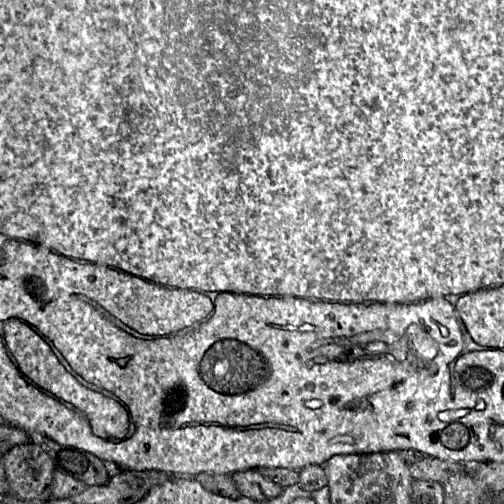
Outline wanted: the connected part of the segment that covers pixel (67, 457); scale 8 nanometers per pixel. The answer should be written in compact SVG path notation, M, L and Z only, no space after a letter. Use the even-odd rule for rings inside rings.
M37 438L50 456L54 470L85 483L88 487L107 484L110 476L104 462L94 454L51 438Z

